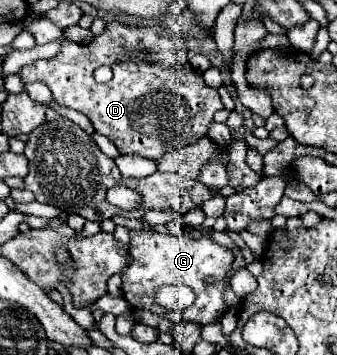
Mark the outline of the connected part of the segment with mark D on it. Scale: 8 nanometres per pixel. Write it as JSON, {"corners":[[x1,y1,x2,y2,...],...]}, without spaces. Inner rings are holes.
{"corners":[[108,23,104,33,94,37,90,45,64,39,58,55,22,67,20,77,24,85,36,81,46,83,56,103,84,113,94,129,108,137,122,155,140,155,146,159,158,159,166,151,204,137,214,113,224,107,218,91,208,87,202,73,188,63,182,39,174,39,174,33,162,25,128,27,122,23],[132,49,156,51,154,61,126,61,124,53],[102,65,114,71,108,83,98,83,94,79,94,71]]}

